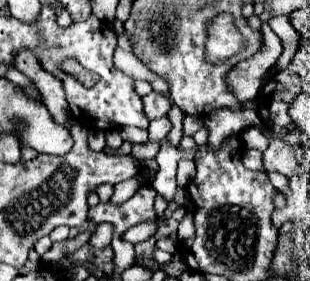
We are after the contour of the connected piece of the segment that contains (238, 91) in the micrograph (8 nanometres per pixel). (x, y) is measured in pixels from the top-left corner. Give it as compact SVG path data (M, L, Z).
M262 24L262 32L264 32L262 52L258 52L256 56L244 60L244 64L236 64L226 74L228 88L238 98L240 104L256 98L256 94L260 92L260 86L262 86L264 72L270 70L276 64L278 56L282 54L282 42L272 32L272 28L268 24Z

